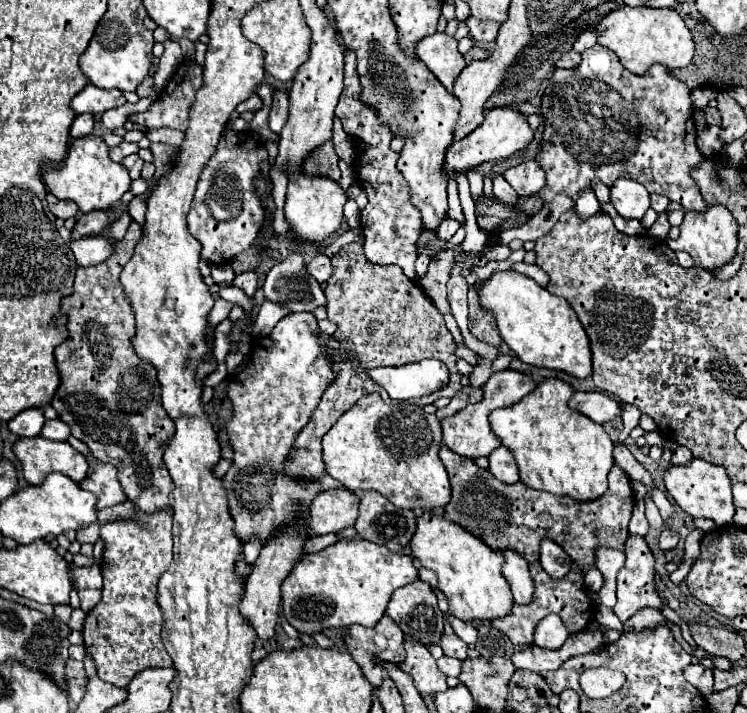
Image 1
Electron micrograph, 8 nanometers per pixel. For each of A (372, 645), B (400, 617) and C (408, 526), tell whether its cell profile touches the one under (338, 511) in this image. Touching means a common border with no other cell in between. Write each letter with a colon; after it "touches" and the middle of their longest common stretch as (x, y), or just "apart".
A: apart
B: apart
C: touches (358, 509)

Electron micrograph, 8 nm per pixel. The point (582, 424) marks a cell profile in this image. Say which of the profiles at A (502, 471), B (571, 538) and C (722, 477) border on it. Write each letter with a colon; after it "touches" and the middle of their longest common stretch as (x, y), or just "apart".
A: touches (515, 459)
B: touches (567, 495)
C: apart

